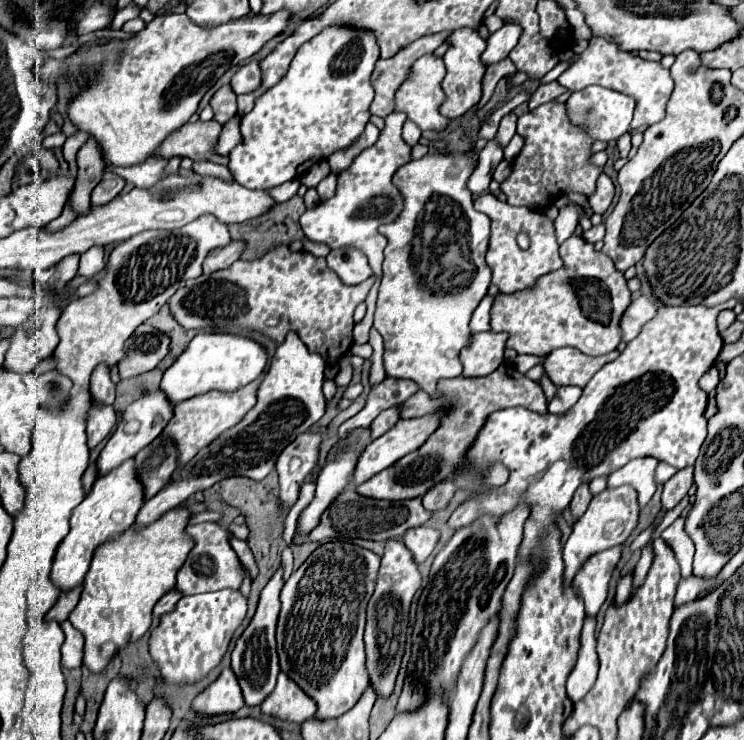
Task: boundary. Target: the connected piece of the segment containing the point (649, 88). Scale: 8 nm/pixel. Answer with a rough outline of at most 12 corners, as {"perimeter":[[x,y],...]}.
{"perimeter":[[592,38],[558,82],[636,100],[632,130],[660,122],[674,88],[660,62]]}

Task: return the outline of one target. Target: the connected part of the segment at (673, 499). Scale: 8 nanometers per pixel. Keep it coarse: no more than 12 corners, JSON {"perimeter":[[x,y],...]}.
{"perimeter":[[692,468],[678,470],[662,492],[662,508],[674,508],[694,484]]}

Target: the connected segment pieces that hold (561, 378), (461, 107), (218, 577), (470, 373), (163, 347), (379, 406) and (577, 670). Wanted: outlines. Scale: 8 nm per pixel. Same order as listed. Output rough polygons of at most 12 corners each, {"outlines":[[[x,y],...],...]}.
{"outlines":[[[576,348],[554,350],[544,370],[554,384],[584,388],[618,352],[586,356]],[[454,30],[446,42],[446,102],[458,118],[482,98],[486,40],[478,30]],[[216,522],[186,528],[194,540],[178,572],[186,594],[240,588],[242,572]],[[472,334],[460,352],[462,376],[494,372],[508,334]],[[148,324],[126,340],[120,378],[152,370],[170,338]],[[386,376],[370,386],[366,406],[338,428],[340,440],[368,426],[382,410],[398,406],[420,388]],[[586,618],[566,690],[578,702],[598,674],[596,618]]]}

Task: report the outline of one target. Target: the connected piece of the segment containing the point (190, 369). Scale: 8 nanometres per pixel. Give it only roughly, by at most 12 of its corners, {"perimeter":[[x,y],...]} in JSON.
{"perimeter":[[198,334],[164,372],[180,404],[234,392],[264,372],[266,350],[232,334]]}

